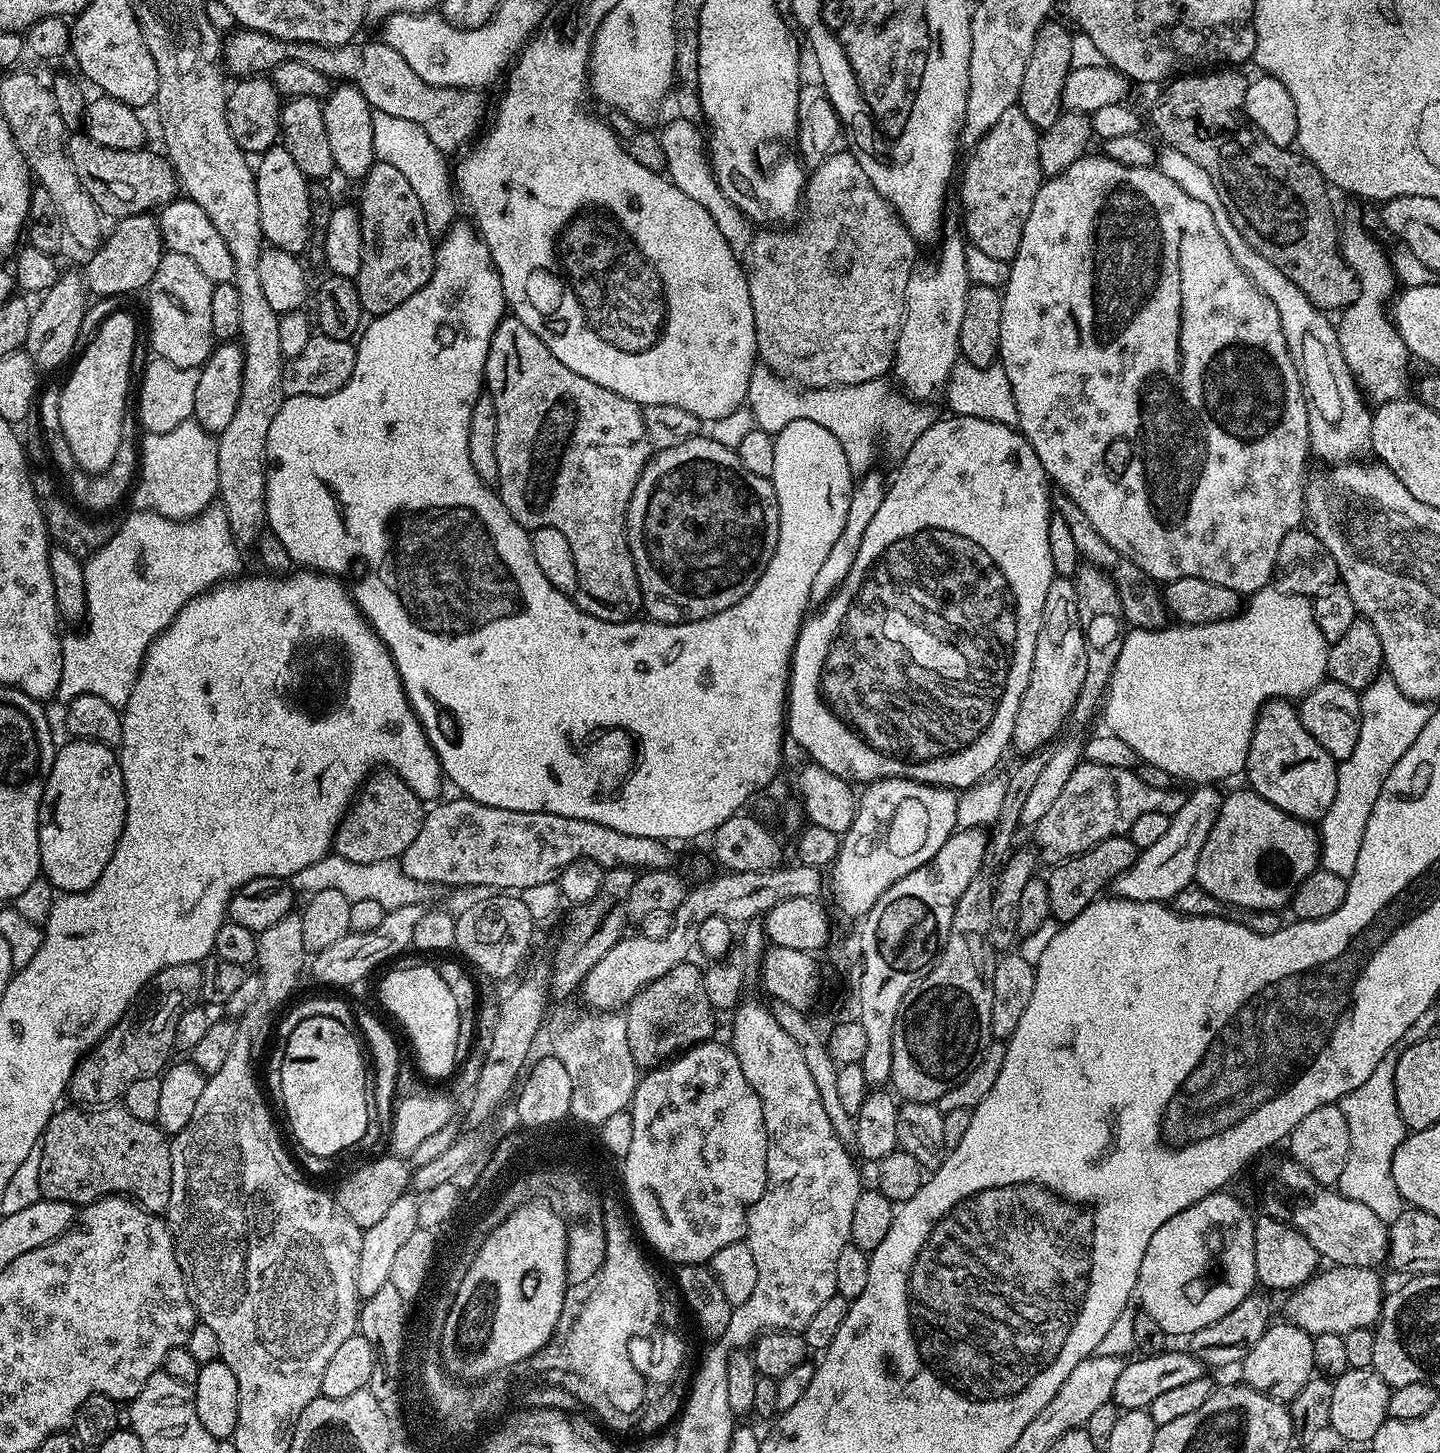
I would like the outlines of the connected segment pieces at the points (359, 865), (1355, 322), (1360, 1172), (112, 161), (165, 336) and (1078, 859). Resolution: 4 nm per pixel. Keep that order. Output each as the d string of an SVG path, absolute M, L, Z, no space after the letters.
M335 854L318 858L318 862L310 862L310 866L306 866L306 870L298 870L298 874L291 876L290 883L293 893L296 894L342 890L342 894L346 894L348 900L371 898L373 902L380 903L386 910L401 908L407 904L423 905L424 899L430 892L429 885L407 876L396 860L363 864L362 862L346 862L346 858Z
M1348 208L1348 226L1344 234L1339 234L1338 243L1344 261L1351 266L1358 278L1360 293L1350 307L1343 309L1339 317L1341 320L1338 320L1338 331L1342 358L1346 358L1346 366L1350 366L1350 374L1356 379L1361 393L1369 401L1376 400L1377 405L1382 405L1387 400L1398 400L1405 395L1404 387L1408 384L1410 353L1400 337L1400 331L1396 329L1389 309L1388 312L1384 309L1387 304L1389 307L1398 288L1389 253L1386 250L1384 252L1383 248L1366 232L1367 227L1364 222L1356 222L1356 218L1364 218L1363 211Z
M1396 1048L1388 1051L1366 1082L1362 1082L1357 1090L1343 1094L1338 1102L1345 1115L1346 1126L1350 1126L1350 1154L1346 1158L1346 1167L1342 1169L1338 1191L1346 1199L1362 1202L1362 1206L1374 1210L1380 1221L1389 1226L1406 1207L1405 1198L1398 1190L1392 1173L1394 1154L1406 1139L1404 1120L1398 1113L1397 1092L1394 1090L1400 1053Z
M84 134L69 135L66 147L74 166L74 174L78 174L78 182L82 182L86 194L90 194L105 217L123 218L148 214L177 199L176 173L163 155L155 156L149 150L138 148L114 150L110 146L89 140Z
M165 251L158 262L158 270L154 270L154 278L148 284L148 340L159 359L166 362L174 362L174 366L183 368L204 367L214 347L214 337L210 326L210 298L214 285L202 270L198 270L197 264L186 254Z
M1127 835L1111 836L1106 838L1101 844L1096 844L1090 850L1083 852L1081 856L1069 856L1067 860L1059 861L1052 873L1046 876L1048 881L1048 893L1050 894L1051 917L1061 925L1068 924L1086 906L1090 906L1092 901L1101 895L1104 887L1111 885L1117 876L1128 872L1130 866L1136 864L1138 850L1134 842L1130 842Z

